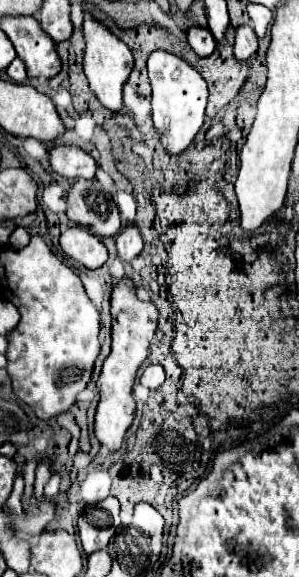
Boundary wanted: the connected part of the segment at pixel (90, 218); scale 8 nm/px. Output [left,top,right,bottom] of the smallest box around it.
[67,178,121,238]

